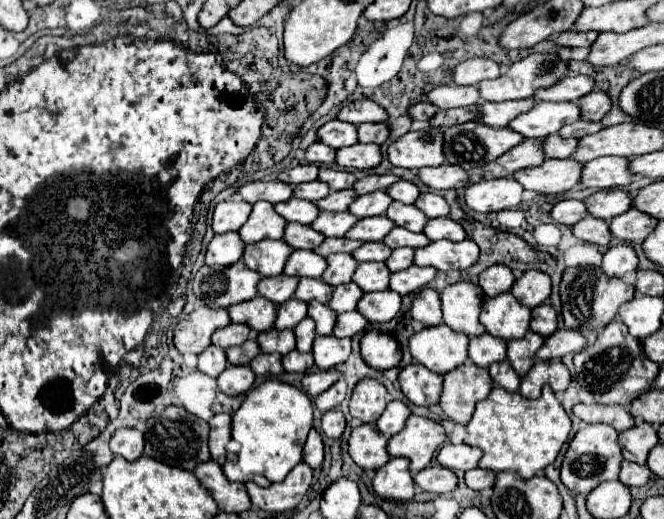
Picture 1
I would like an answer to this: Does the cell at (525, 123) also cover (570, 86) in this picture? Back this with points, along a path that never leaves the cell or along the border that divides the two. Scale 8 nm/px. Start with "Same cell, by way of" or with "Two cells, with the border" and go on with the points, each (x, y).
Two cells, with the border (537, 101), (570, 101), (579, 103)

